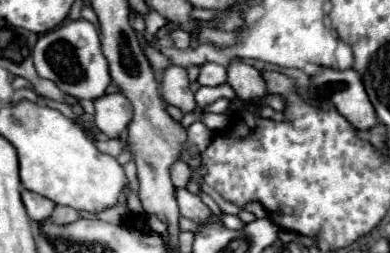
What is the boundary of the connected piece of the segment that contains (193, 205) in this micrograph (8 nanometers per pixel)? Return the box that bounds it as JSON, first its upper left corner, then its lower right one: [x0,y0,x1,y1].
[174,189,212,223]

